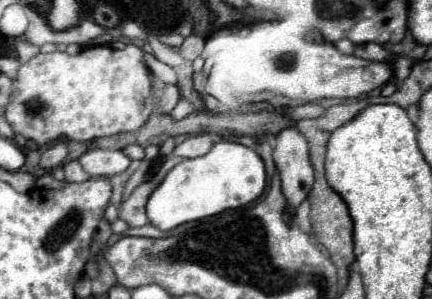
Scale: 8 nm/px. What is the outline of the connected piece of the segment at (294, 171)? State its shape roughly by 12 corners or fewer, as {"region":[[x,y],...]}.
{"region":[[296,128],[276,136],[286,218],[314,184],[308,142]]}

